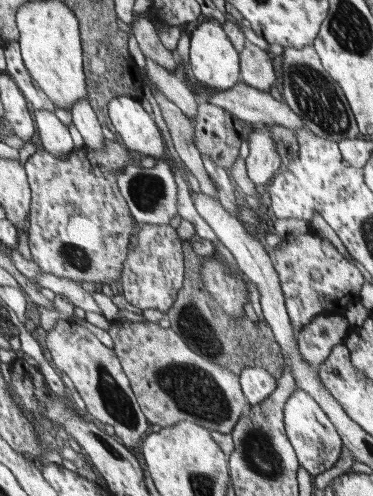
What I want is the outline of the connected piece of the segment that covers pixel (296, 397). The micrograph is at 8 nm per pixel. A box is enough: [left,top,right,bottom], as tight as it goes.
[285,388,344,478]

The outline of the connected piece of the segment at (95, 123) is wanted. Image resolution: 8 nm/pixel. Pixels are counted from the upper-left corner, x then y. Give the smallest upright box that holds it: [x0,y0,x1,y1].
[72,100,106,150]

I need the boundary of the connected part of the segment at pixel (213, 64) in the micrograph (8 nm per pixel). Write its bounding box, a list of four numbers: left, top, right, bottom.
[190,18,241,91]

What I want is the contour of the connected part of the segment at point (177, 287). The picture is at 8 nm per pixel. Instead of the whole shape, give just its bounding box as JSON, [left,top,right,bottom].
[119,223,186,314]

